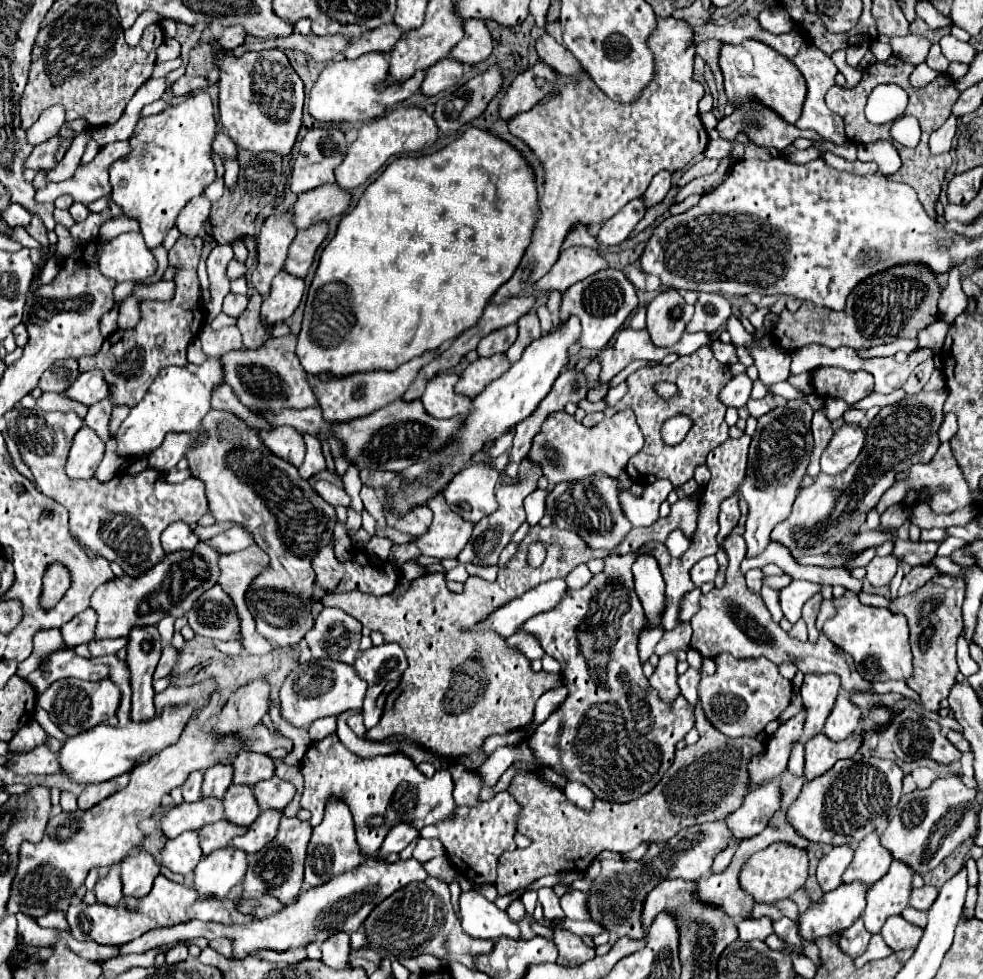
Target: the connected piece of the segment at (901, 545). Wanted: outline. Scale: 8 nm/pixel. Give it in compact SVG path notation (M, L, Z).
M895 539L895 551L893 555L897 559L903 559L907 561L909 565L923 565L923 563L929 563L937 553L937 543L929 541L929 543L913 543L913 541L901 541L901 539Z

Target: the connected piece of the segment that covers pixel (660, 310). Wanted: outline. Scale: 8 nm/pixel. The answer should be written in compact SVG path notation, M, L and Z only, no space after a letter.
M675 289L659 293L647 307L647 331L657 347L675 345L691 321L693 305L687 305Z

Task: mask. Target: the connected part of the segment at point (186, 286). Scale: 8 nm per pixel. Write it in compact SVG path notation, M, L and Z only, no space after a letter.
M181 235L169 251L169 267L175 269L175 295L169 301L143 301L141 321L129 331L117 331L107 337L101 351L93 357L79 359L79 371L101 369L105 381L113 389L113 403L137 405L147 393L149 385L161 373L161 367L185 365L187 345L197 337L205 325L205 309L201 305L201 285L197 279L197 265L201 261L203 237Z

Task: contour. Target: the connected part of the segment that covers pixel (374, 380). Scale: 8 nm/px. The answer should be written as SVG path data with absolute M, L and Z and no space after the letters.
M427 351L415 359L411 359L409 363L401 365L397 371L367 371L367 373L357 373L357 375L345 375L345 377L335 377L329 383L317 383L317 379L309 379L313 383L313 389L317 391L317 399L319 405L323 409L323 417L327 421L351 421L351 419L359 419L359 417L367 417L373 411L401 399L401 395L407 391L407 387L413 383L413 379L417 377L417 373L431 363L433 359L437 359L441 353L439 351Z

